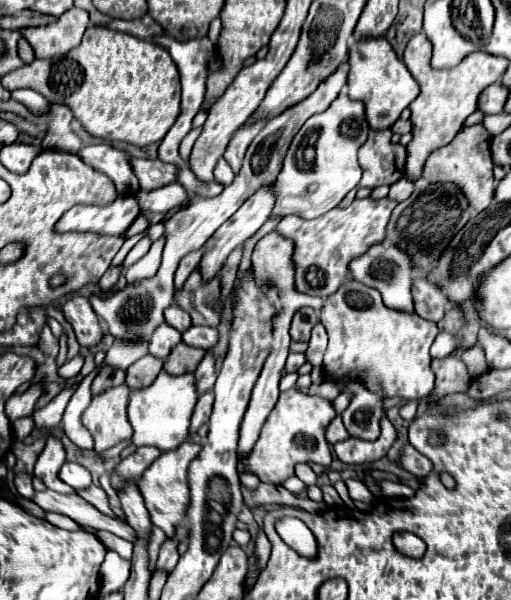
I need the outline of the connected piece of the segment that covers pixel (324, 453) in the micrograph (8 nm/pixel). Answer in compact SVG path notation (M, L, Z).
M290 388L286 392L280 392L278 404L266 418L266 424L260 430L260 438L254 444L248 460L246 460L246 470L258 474L262 482L268 484L282 484L288 476L294 474L294 466L298 462L316 462L322 466L330 466L332 454L330 446L324 438L326 426L330 420L334 420L336 410L330 400L320 398L320 396L310 396L304 394L296 388Z

